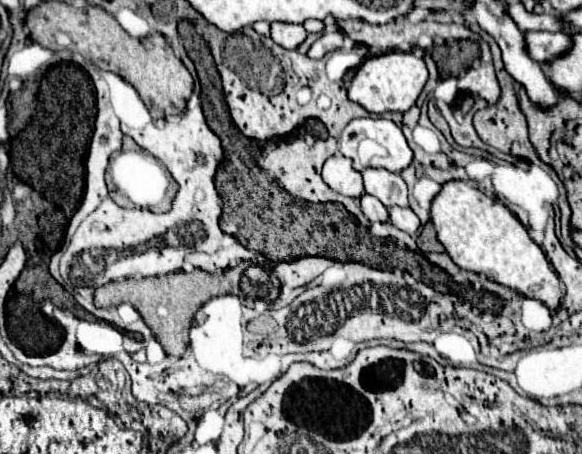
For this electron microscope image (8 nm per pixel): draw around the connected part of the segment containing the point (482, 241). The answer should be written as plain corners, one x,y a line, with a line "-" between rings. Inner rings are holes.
447,181
443,185
443,189
439,191
439,195
433,199
431,221
435,225
441,245
445,247
449,257
459,267
463,267
467,271
473,271
473,273
479,273
479,275
485,275
487,279
491,279
499,285
505,285
509,289
515,289
527,299
537,299
537,301
545,303
551,311
555,311
559,307
559,301
561,301
561,295
563,295
559,277
555,275
555,271
549,265
541,247
529,237
527,229
519,223
519,219
499,199
487,197
483,191
471,187
465,181

